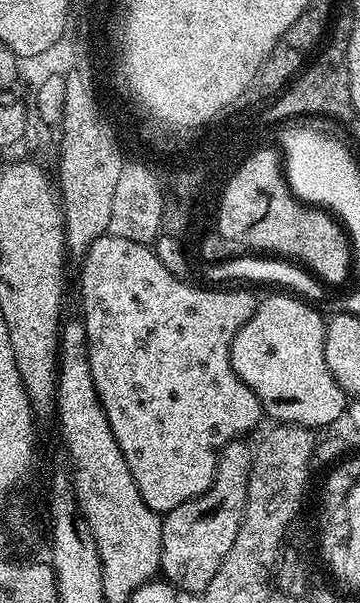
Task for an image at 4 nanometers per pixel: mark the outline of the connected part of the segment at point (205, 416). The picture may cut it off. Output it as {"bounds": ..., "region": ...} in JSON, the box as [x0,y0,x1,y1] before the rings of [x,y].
{"bounds":[80,232,264,516],"region":[[[109,232],[100,235],[81,259],[82,311],[80,311],[80,317],[86,323],[86,353],[90,356],[92,380],[100,396],[100,404],[108,416],[112,436],[116,436],[116,444],[120,444],[120,452],[124,452],[124,460],[132,472],[132,480],[136,480],[136,488],[140,490],[140,496],[144,498],[144,504],[148,504],[148,508],[157,510],[159,515],[164,516],[172,508],[200,496],[210,487],[218,467],[218,454],[223,446],[246,436],[242,434],[248,433],[261,418],[264,418],[264,411],[261,400],[255,396],[252,388],[248,388],[248,384],[244,384],[244,380],[236,376],[230,359],[232,340],[236,332],[240,332],[240,328],[248,324],[248,320],[258,309],[259,299],[253,298],[246,290],[240,290],[246,288],[207,288],[202,284],[191,284],[173,275],[162,263],[159,251],[154,251],[154,248],[153,245],[144,242],[124,240],[124,236],[116,236]]]}

